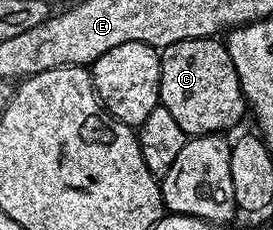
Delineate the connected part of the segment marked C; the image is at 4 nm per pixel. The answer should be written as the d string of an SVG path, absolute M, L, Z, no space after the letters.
M213 37L210 39L187 39L186 41L178 41L174 45L163 48L159 52L160 57L160 101L159 106L170 109L170 114L174 116L174 121L178 121L178 125L182 125L185 136L191 137L194 135L214 135L217 133L227 132L227 127L232 127L240 118L243 117L244 111L246 115L246 100L244 91L240 87L238 81L238 73L234 69L234 61L230 61L230 53L227 46L219 38Z

